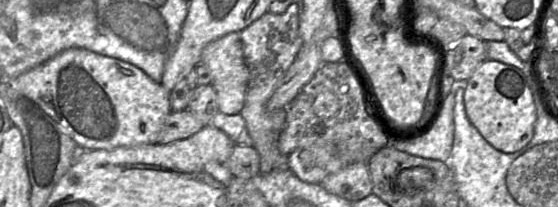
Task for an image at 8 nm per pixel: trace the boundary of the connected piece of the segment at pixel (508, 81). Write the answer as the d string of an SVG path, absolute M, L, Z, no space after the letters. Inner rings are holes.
M486 59L467 80L464 105L470 122L495 149L513 153L532 139L537 111L525 74L517 67Z

